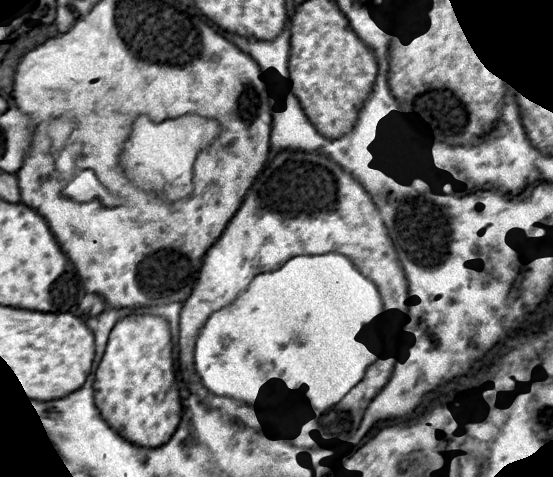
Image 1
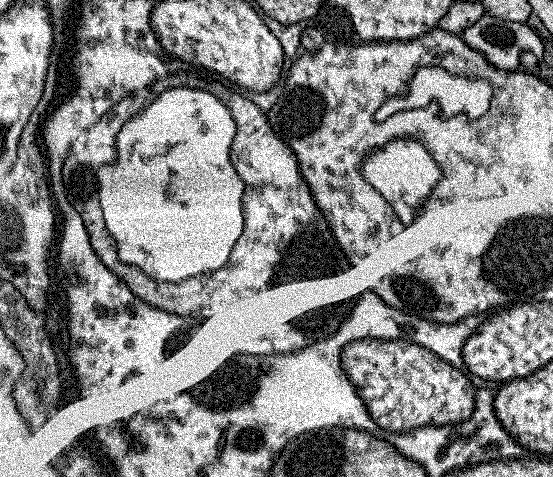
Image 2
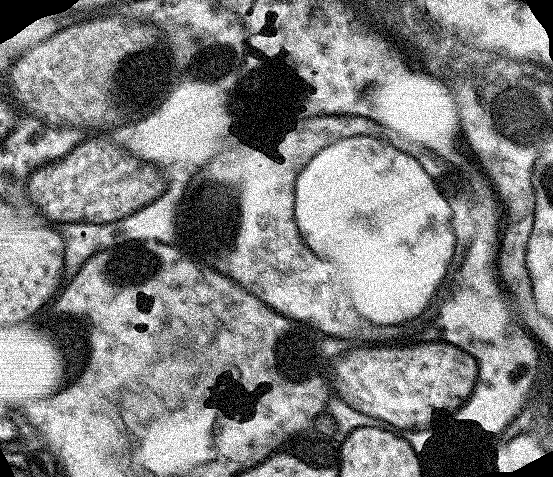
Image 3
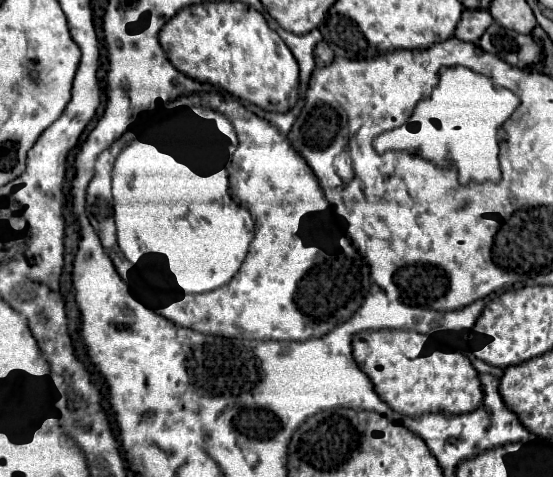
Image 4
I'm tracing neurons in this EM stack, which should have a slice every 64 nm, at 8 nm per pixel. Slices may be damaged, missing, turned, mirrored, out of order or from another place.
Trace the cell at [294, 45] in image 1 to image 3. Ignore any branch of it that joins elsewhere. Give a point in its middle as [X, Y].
[99, 182]

